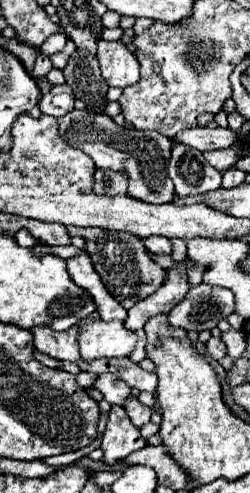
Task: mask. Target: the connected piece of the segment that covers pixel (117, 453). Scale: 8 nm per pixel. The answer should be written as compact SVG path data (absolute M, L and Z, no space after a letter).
M111 406L109 418L107 418L107 428L101 438L101 450L103 450L103 462L113 464L117 460L127 458L131 452L143 448L147 442L139 434L139 430L127 420L125 408Z

